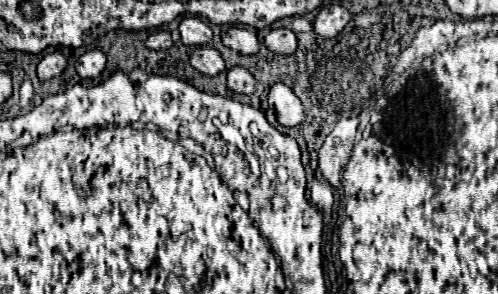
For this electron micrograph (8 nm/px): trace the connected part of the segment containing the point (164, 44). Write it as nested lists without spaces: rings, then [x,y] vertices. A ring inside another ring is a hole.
[[[168,30],[154,32],[154,34],[150,34],[148,40],[146,40],[146,46],[148,46],[150,50],[168,50],[172,44],[174,44],[174,40],[172,40],[172,36],[170,36]]]

